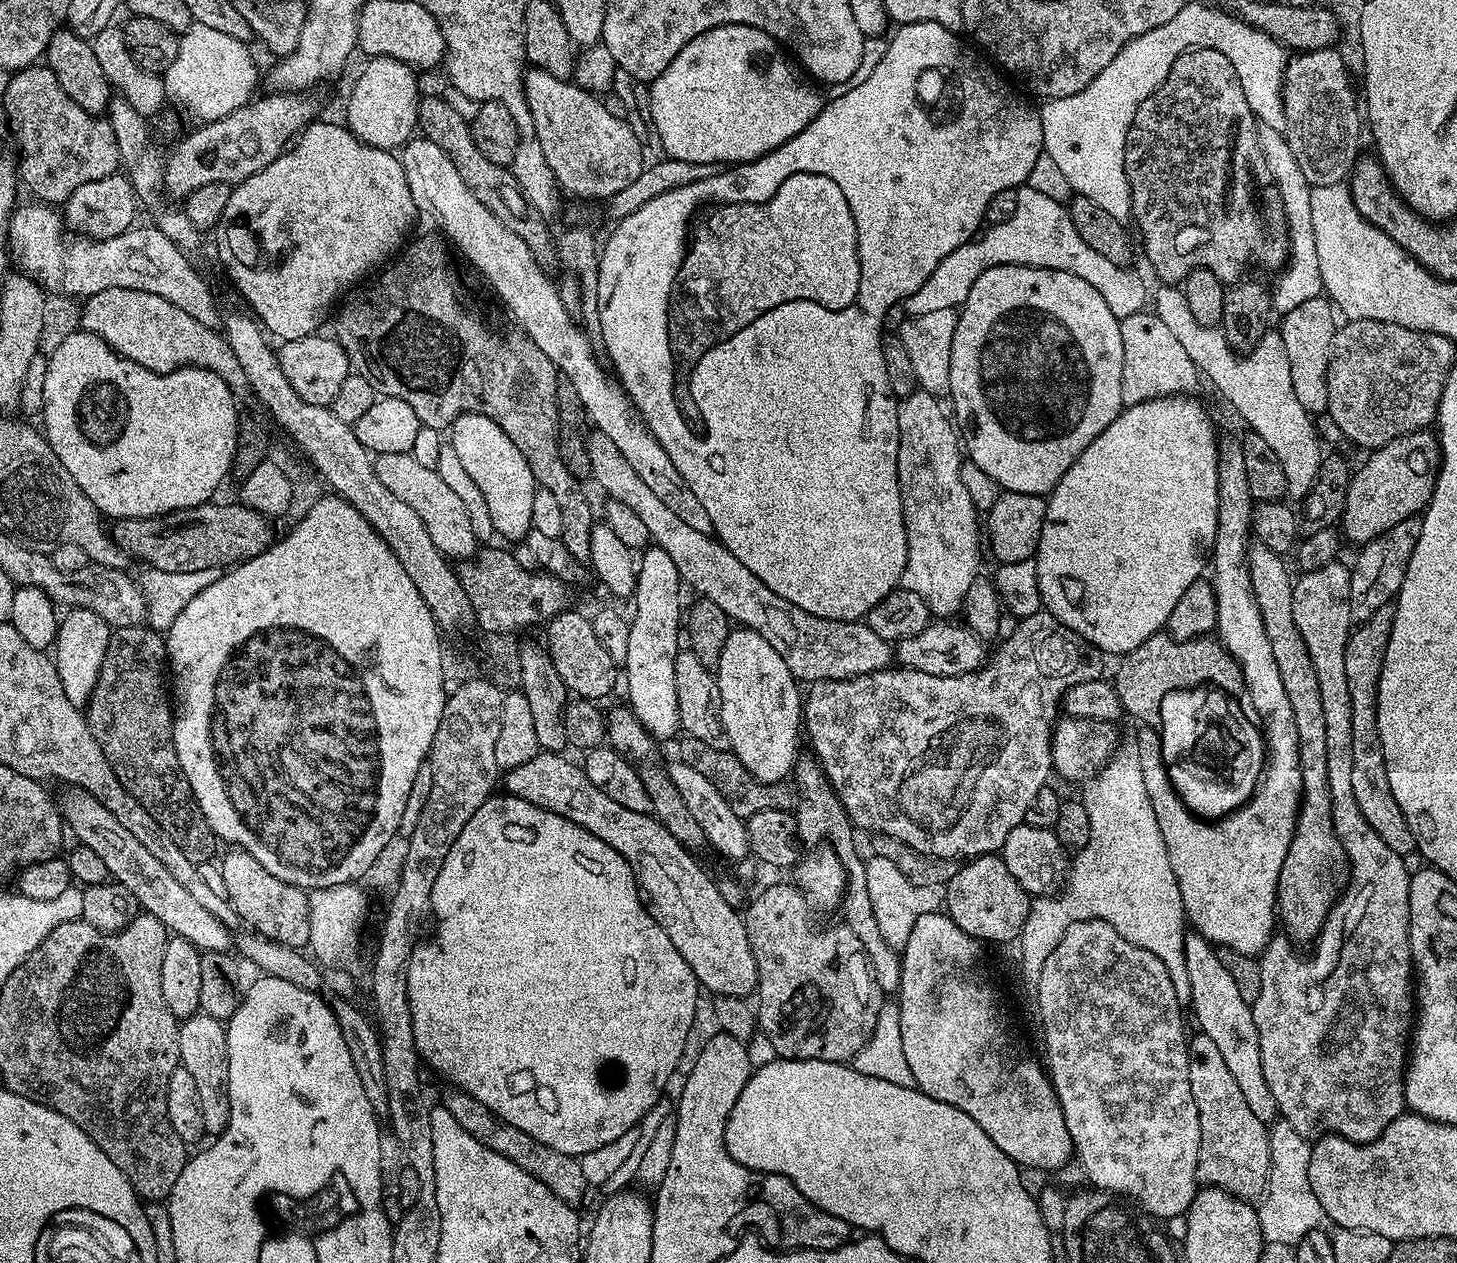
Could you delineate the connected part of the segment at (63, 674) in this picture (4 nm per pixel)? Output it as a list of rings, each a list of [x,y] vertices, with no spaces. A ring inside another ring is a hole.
[[[69,608],[59,621],[54,643],[54,663],[58,678],[62,678],[62,690],[66,690],[66,698],[70,698],[76,708],[83,709],[92,699],[92,691],[98,682],[98,670],[102,666],[102,658],[106,658],[106,646],[112,634],[113,629],[105,620],[85,608]]]

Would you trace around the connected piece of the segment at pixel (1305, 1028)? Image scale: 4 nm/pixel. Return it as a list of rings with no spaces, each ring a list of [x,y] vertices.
[[[1333,562],[1315,569],[1313,572],[1305,572],[1293,583],[1292,586],[1292,613],[1294,614],[1294,626],[1298,626],[1298,634],[1302,634],[1302,642],[1306,642],[1306,650],[1310,654],[1310,662],[1314,664],[1314,674],[1318,674],[1318,690],[1322,697],[1322,715],[1326,718],[1326,774],[1330,778],[1330,798],[1332,799],[1332,825],[1336,836],[1342,842],[1342,846],[1348,855],[1350,875],[1348,886],[1340,894],[1339,900],[1333,904],[1324,923],[1324,929],[1314,941],[1316,953],[1304,961],[1294,947],[1293,941],[1287,935],[1273,935],[1272,941],[1264,947],[1259,957],[1262,970],[1262,990],[1258,998],[1251,1004],[1254,1026],[1258,1030],[1258,1046],[1262,1050],[1262,1074],[1266,1074],[1266,1086],[1270,1086],[1270,1094],[1274,1094],[1276,1111],[1298,1134],[1309,1138],[1319,1138],[1326,1135],[1341,1136],[1355,1144],[1369,1144],[1374,1142],[1402,1115],[1405,1115],[1404,1102],[1404,1073],[1406,1071],[1406,1057],[1409,1055],[1410,1033],[1414,1028],[1414,965],[1412,963],[1412,947],[1410,946],[1410,882],[1412,877],[1408,875],[1404,865],[1404,857],[1394,854],[1378,834],[1374,834],[1374,826],[1366,822],[1366,814],[1358,808],[1358,798],[1354,798],[1354,786],[1352,785],[1354,750],[1352,749],[1352,735],[1350,734],[1350,686],[1346,686],[1346,642],[1352,635],[1354,621],[1350,614],[1350,578],[1352,573],[1346,563]]]

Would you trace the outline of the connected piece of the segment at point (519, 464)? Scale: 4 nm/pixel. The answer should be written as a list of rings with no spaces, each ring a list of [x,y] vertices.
[[[462,412],[460,417],[452,421],[450,425],[450,443],[454,446],[454,454],[458,454],[458,459],[462,461],[462,467],[466,469],[466,474],[482,490],[482,498],[486,498],[486,506],[490,510],[490,522],[494,522],[494,533],[497,537],[505,536],[511,542],[520,542],[532,529],[532,510],[534,507],[534,494],[538,487],[538,478],[530,470],[530,462],[522,458],[522,453],[518,451],[518,446],[510,442],[506,430],[498,426],[486,414],[477,412]]]

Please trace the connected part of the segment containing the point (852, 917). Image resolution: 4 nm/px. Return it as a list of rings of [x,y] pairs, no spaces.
[[[801,755],[792,769],[791,779],[794,781],[796,795],[798,797],[794,815],[798,834],[801,841],[808,846],[820,846],[825,842],[827,847],[835,852],[840,859],[840,867],[844,870],[844,903],[842,905],[843,923],[847,924],[849,930],[862,942],[864,952],[872,964],[874,978],[878,986],[886,994],[899,993],[902,982],[902,966],[900,965],[901,953],[890,947],[886,938],[882,938],[882,930],[878,930],[878,918],[874,918],[874,906],[870,902],[870,893],[866,890],[866,866],[865,857],[860,856],[856,849],[856,840],[852,837],[854,825],[848,818],[848,811],[840,803],[839,795],[833,791],[832,784],[828,781],[819,760],[815,755]]]

